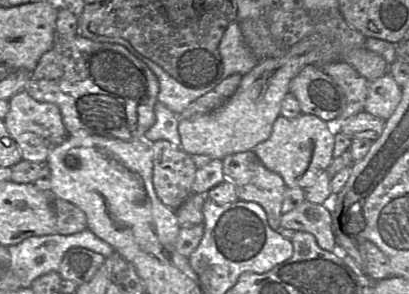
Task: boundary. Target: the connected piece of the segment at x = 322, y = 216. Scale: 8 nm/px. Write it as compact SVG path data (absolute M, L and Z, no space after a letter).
M305 201L295 209L283 213L280 218L280 226L285 229L311 233L324 250L336 254L345 252L338 249L332 231L332 214L325 204Z

